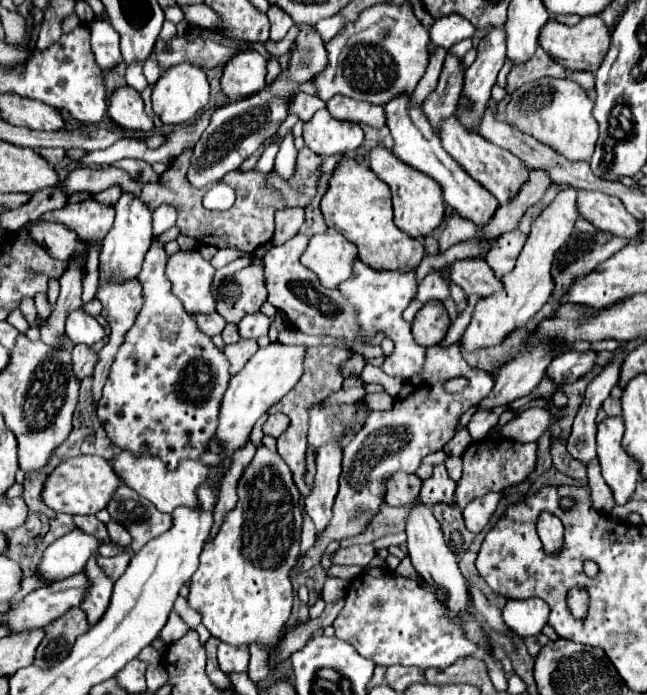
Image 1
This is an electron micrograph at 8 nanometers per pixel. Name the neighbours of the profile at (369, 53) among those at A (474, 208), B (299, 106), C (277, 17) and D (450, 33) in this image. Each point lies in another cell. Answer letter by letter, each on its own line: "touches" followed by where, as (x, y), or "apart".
A: touches (395, 96)
B: touches (320, 98)
C: apart
D: touches (429, 36)

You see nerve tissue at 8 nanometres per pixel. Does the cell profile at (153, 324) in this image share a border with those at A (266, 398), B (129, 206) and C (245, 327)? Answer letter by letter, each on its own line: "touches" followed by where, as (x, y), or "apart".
A: touches (219, 406)
B: touches (144, 257)
C: apart

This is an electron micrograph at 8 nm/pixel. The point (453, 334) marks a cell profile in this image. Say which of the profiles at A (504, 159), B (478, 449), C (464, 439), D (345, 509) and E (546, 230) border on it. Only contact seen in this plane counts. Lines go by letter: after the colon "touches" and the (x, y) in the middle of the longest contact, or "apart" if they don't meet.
A: apart
B: apart
C: apart
D: touches (449, 344)
E: touches (470, 321)

